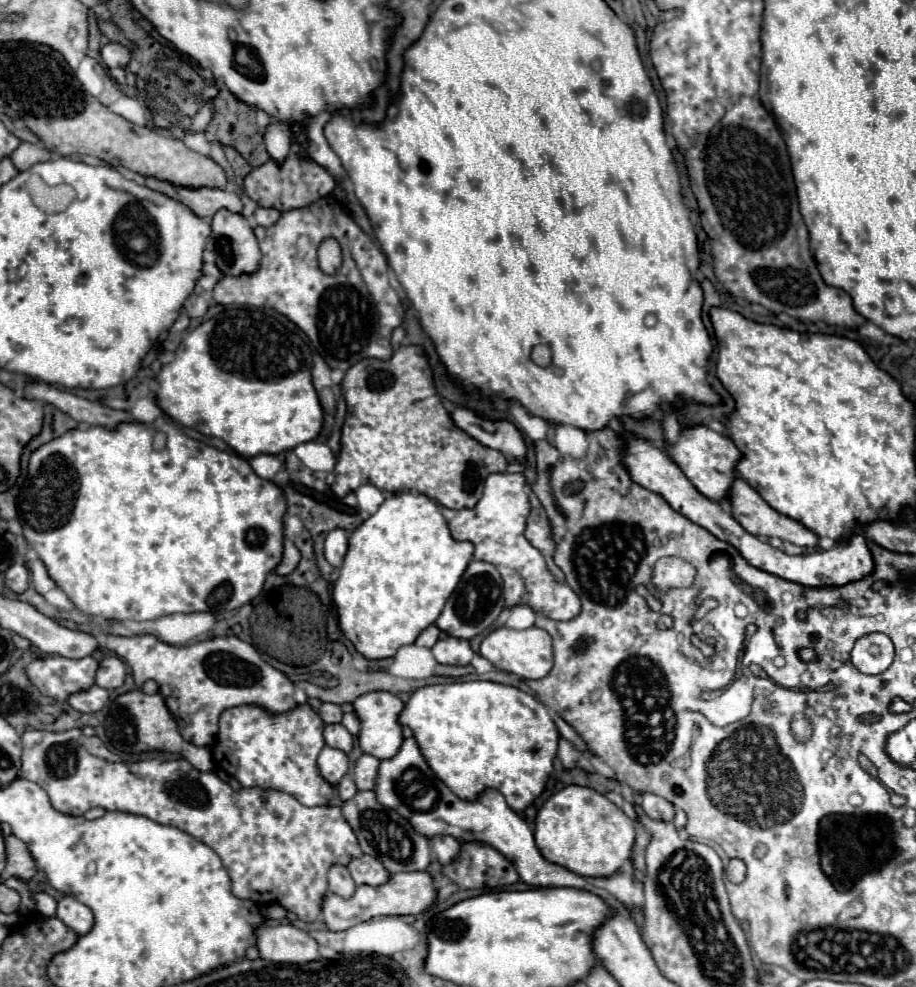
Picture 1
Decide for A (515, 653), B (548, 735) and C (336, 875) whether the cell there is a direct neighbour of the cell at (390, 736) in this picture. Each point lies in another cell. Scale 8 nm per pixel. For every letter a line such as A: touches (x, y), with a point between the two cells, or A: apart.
A: apart
B: touches (398, 718)
C: apart

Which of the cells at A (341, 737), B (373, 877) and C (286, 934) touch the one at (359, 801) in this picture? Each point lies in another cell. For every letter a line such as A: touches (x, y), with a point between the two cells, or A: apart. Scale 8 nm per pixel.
A: apart
B: touches (379, 861)
C: apart

